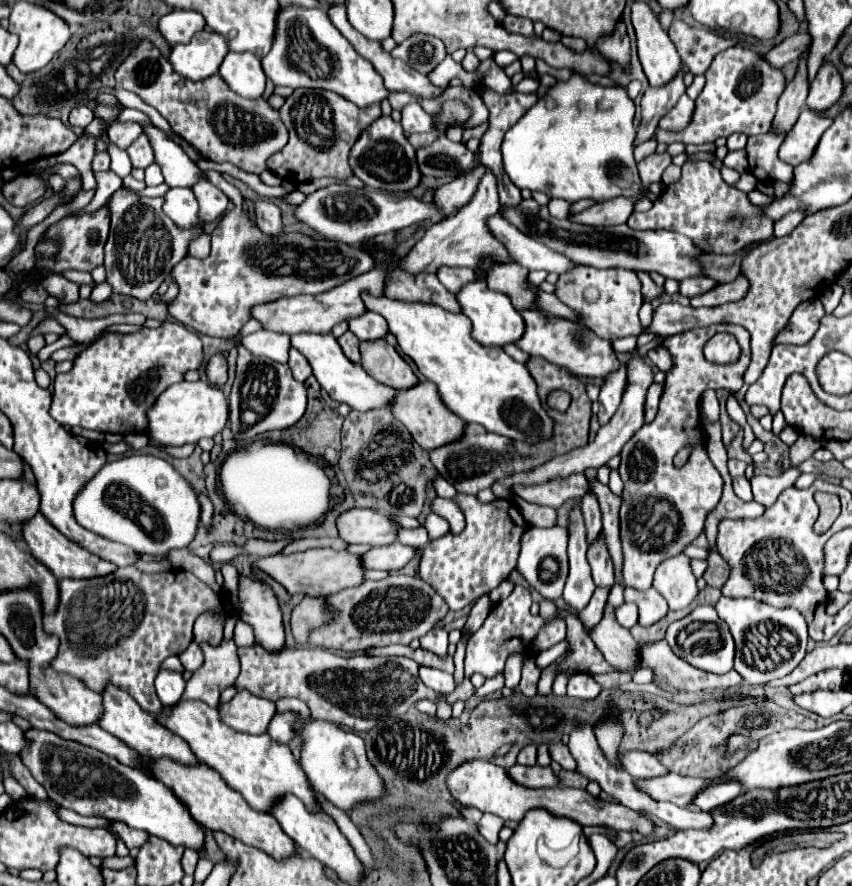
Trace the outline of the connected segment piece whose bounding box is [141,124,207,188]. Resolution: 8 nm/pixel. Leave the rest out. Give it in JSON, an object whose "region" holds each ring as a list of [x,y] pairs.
{"region":[[[141,124],[141,128],[143,128],[143,134],[149,138],[149,144],[155,152],[155,162],[163,170],[165,184],[169,184],[171,188],[175,186],[193,188],[193,184],[207,180],[205,174],[197,168],[197,164],[181,150],[181,146],[169,140],[161,128],[153,124]]]}

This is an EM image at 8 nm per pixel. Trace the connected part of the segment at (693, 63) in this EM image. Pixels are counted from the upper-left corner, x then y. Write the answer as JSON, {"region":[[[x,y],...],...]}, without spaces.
{"region":[[[679,18],[673,20],[667,34],[673,40],[673,44],[677,46],[677,52],[683,64],[693,74],[705,74],[705,70],[709,68],[709,64],[713,62],[713,58],[719,52],[737,44],[737,38],[725,38],[709,28],[687,26]]]}

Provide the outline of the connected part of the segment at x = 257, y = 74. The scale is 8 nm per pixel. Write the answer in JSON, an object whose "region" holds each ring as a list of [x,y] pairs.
{"region":[[[229,52],[219,68],[221,78],[245,98],[259,98],[265,90],[265,74],[261,62],[251,52]]]}

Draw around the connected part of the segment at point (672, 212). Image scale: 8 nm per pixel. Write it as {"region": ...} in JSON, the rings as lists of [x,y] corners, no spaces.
{"region":[[[685,162],[683,174],[675,184],[665,186],[649,212],[633,212],[629,228],[671,228],[689,236],[703,252],[733,254],[743,246],[767,240],[773,234],[773,220],[751,204],[749,196],[721,180],[721,172],[711,162]]]}

